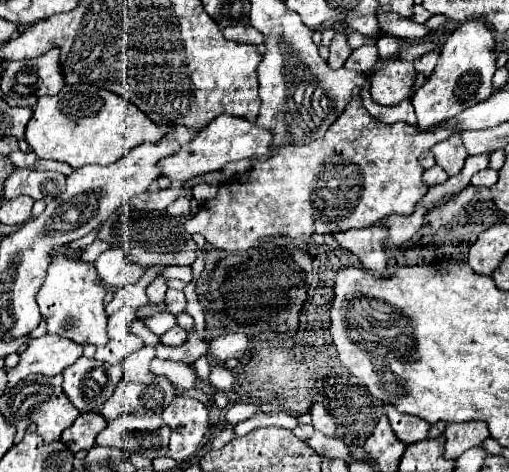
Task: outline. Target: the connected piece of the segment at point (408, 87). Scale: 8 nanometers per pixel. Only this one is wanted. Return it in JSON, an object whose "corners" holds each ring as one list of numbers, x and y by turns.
{"corners":[[388,61,370,77,370,95,380,105,398,105,408,99,416,81,416,69,410,61]]}

